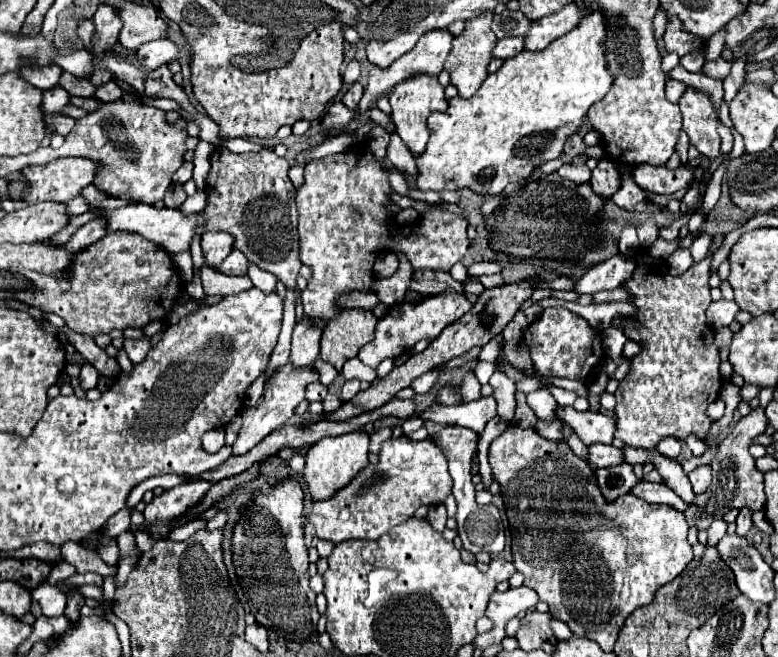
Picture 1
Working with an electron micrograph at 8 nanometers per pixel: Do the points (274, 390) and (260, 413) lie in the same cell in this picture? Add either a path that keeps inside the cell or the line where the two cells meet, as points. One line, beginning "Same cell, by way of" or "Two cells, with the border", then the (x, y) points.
Same cell, by way of (276, 401)

